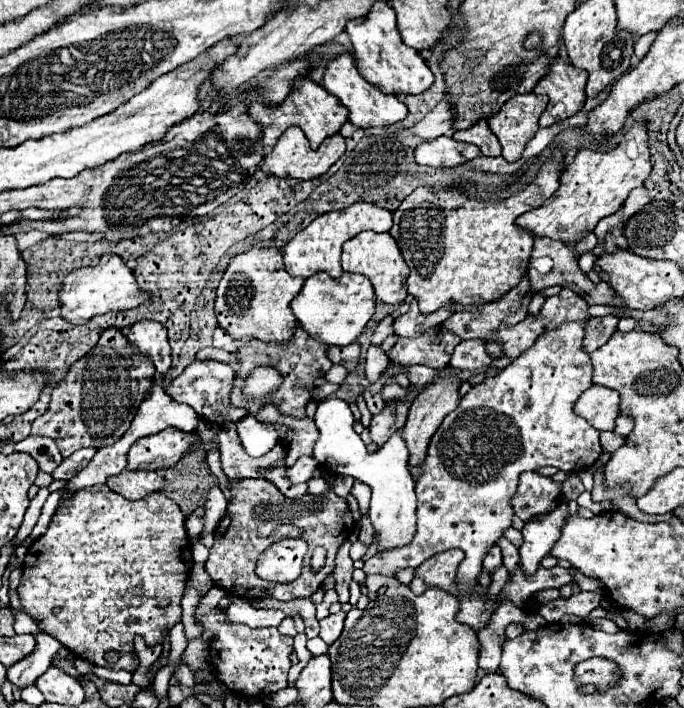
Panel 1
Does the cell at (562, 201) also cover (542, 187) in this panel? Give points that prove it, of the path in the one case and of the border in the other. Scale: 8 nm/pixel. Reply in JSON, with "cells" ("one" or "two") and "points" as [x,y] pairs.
{"cells":"two","points":[[535,238],[529,231],[518,227],[516,219],[528,211],[542,207],[547,200],[554,196],[560,184],[562,171]]}

